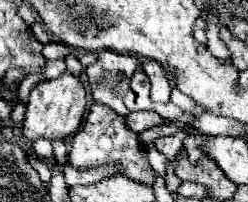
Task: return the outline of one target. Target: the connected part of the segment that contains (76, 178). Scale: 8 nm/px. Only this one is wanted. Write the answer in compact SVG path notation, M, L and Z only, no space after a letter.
M64 164L64 180L68 186L74 186L74 184L92 184L92 182L98 182L106 176L112 176L116 174L116 168L112 164L104 166L104 168L96 168L96 170L78 170L70 164Z

